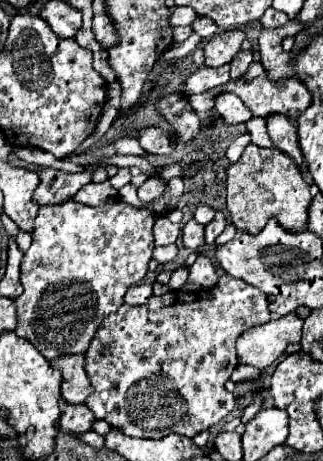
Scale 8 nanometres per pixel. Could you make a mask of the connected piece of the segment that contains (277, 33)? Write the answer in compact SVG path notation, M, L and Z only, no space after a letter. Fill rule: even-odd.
M288 22L288 24L284 24L284 28L262 28L260 30L258 54L260 54L260 62L264 64L264 68L270 74L270 80L294 76L294 70L290 68L290 62L288 62L290 54L282 50L282 40L286 36L298 34L298 26L300 24L296 24L296 22Z

